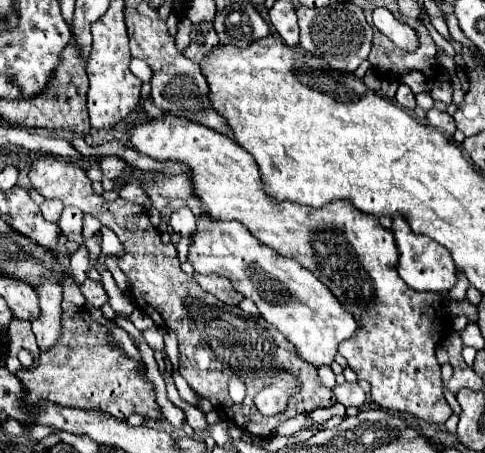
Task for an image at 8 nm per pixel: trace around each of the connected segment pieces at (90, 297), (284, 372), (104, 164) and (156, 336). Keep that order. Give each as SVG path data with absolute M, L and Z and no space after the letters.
M86 281L86 283L82 285L82 293L84 293L86 301L88 301L90 305L98 307L98 309L108 301L108 295L106 295L104 287L102 287L100 283L96 283L96 281Z
M280 369L272 383L256 393L254 405L262 415L278 415L286 409L290 397L296 391L296 377L288 369Z
M102 157L100 159L100 167L102 167L102 173L108 177L108 179L114 179L114 177L122 177L128 163L118 159L118 157Z
M153 326L151 329L148 329L143 332L143 337L146 343L155 351L159 351L163 353L165 352L165 345L164 345L164 336L165 329Z

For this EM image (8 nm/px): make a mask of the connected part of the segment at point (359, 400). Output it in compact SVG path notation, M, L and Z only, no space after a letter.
M344 383L344 385L336 385L334 387L334 395L338 399L338 403L342 403L344 407L360 407L364 405L364 391L360 389L358 383Z

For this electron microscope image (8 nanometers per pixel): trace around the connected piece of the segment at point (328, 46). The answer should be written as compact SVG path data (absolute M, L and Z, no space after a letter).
M330 1L330 5L320 9L298 7L298 25L300 25L300 47L314 57L324 59L332 69L352 75L358 65L368 57L372 45L372 27L368 25L364 11L350 1Z

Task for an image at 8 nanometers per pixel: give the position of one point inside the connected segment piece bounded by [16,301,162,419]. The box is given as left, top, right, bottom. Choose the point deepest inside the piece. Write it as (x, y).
(82, 371)

